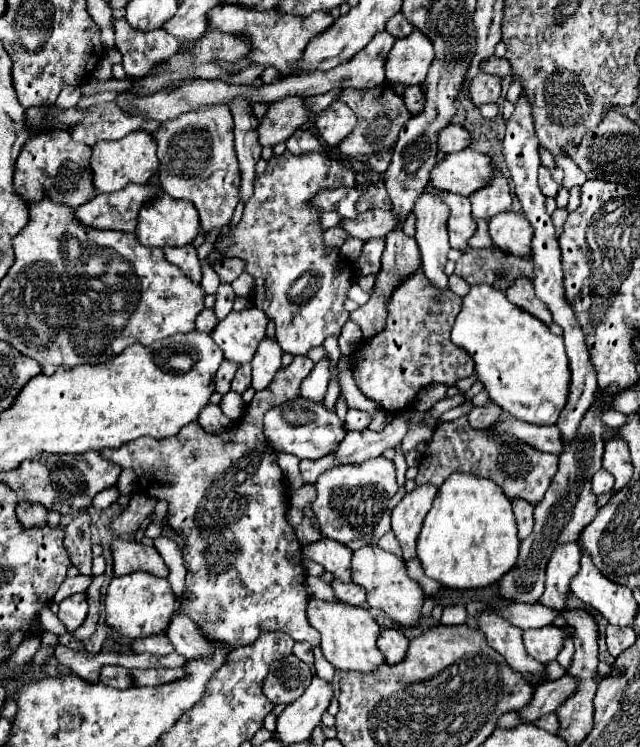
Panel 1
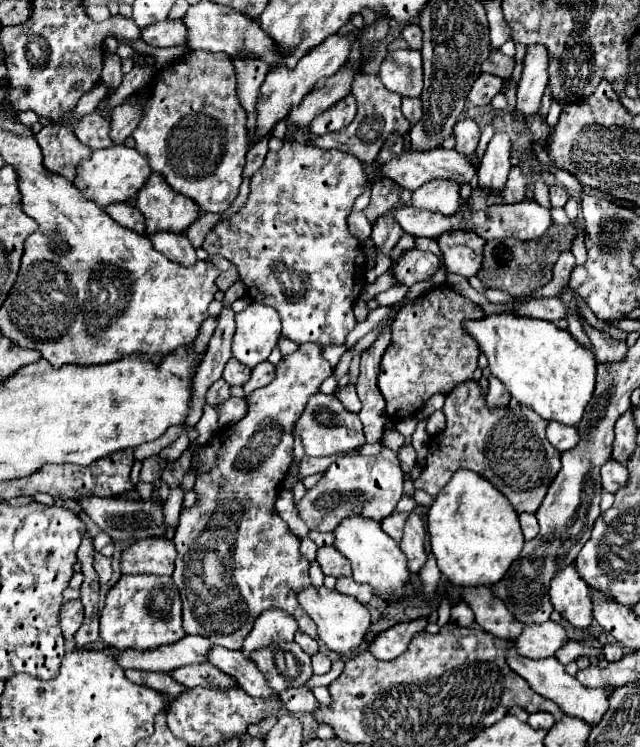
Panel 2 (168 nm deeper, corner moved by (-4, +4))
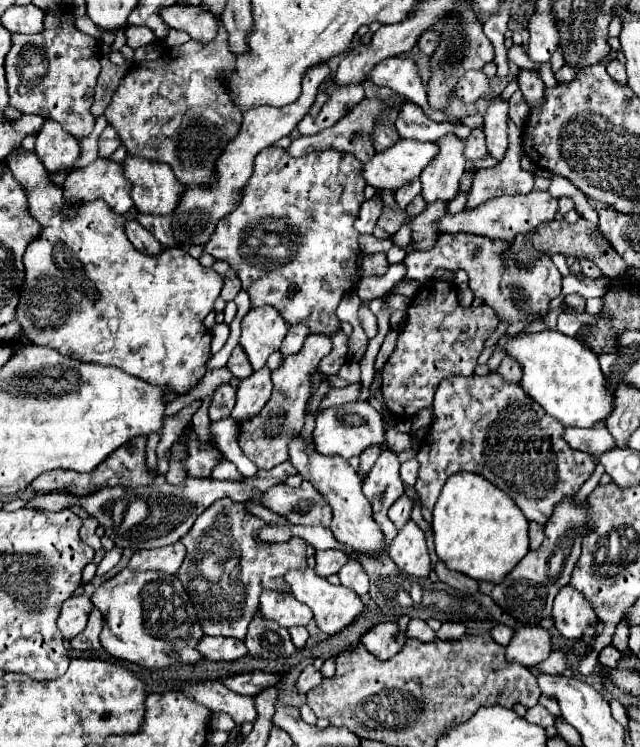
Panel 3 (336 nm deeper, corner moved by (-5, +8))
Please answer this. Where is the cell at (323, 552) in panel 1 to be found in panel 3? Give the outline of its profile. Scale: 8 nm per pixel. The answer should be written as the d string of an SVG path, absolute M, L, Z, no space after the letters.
M319 550L315 552L315 560L317 560L317 566L315 566L315 572L323 578L331 576L331 574L337 574L341 570L341 566L349 560L349 556L343 552L343 550Z

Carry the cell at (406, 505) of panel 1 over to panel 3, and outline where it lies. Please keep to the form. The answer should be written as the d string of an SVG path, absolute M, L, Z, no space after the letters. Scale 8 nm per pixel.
M409 520L407 526L403 526L393 538L389 546L389 556L399 566L399 570L409 576L429 576L431 572L425 532L413 520Z

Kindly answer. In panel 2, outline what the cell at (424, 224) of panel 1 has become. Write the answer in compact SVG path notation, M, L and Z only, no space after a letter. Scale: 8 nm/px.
M430 180L412 192L412 206L424 210L438 210L442 214L454 214L460 208L456 180Z

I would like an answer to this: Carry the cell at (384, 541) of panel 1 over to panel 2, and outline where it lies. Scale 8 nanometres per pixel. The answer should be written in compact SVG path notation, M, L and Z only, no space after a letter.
M394 512L394 514L390 514L388 518L384 518L382 530L384 530L388 536L392 536L396 542L400 542L400 538L402 538L402 528L404 528L406 518L408 518L408 514L404 514L404 512Z

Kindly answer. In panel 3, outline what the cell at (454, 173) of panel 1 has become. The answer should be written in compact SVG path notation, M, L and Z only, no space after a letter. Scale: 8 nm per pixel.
M399 140L363 164L363 176L373 188L395 192L407 182L417 180L421 170L437 156L437 150L439 146L435 142Z

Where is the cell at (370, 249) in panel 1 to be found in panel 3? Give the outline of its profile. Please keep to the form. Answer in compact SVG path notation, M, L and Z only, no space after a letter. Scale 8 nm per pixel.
M413 180L413 182L409 182L407 186L403 186L395 192L395 202L399 204L399 208L405 208L419 192L421 192L421 182Z

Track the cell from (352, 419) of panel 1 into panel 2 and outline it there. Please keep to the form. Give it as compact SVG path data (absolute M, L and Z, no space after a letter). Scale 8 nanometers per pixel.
M352 382L346 384L344 388L338 388L336 398L346 410L350 410L350 412L358 412L360 410L360 400L358 400L358 394L356 394L356 386Z

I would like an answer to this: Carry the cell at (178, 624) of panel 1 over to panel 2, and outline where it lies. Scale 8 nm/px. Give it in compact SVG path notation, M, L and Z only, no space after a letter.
M214 646L210 652L210 664L216 668L224 670L226 674L238 678L238 686L244 688L248 696L262 698L262 700L272 700L278 698L278 694L268 686L264 674L258 670L258 666L246 658L240 650L228 650L222 646Z

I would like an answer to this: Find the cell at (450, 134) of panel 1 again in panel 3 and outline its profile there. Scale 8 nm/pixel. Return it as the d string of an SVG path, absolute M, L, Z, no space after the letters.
M473 128L469 138L465 140L465 158L469 162L473 160L479 160L487 154L487 148L485 148L485 134L483 134L483 128Z

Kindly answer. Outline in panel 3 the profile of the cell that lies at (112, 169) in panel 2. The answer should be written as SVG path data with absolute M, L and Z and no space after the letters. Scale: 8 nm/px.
M97 158L85 168L71 170L65 178L65 202L105 200L117 214L133 208L131 186L121 170L121 162Z

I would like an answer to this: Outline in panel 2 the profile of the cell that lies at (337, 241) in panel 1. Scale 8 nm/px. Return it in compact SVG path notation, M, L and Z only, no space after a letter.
M352 212L350 218L348 218L348 228L350 228L350 234L358 236L360 234L360 240L368 240L370 238L370 232L372 232L372 224L366 220L366 216L362 212Z

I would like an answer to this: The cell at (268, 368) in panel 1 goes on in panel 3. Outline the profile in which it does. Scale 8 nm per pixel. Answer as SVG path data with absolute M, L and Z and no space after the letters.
M261 368L257 372L253 372L249 378L241 380L239 388L237 388L237 404L231 412L231 416L237 422L247 420L249 416L257 414L265 402L271 396L273 384L271 384L271 370L269 368Z

